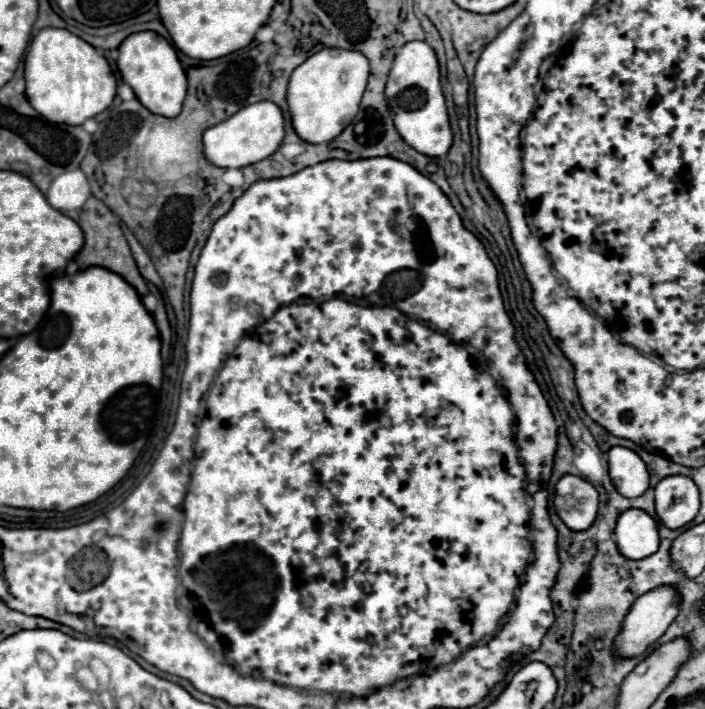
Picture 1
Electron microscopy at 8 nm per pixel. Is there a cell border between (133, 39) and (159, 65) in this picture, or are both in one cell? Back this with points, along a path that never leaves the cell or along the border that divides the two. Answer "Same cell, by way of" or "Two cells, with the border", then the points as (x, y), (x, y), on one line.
Same cell, by way of (160, 62)

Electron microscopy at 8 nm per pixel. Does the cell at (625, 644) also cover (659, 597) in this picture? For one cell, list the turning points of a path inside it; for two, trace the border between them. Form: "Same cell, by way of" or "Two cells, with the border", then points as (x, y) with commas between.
Same cell, by way of (644, 623)

